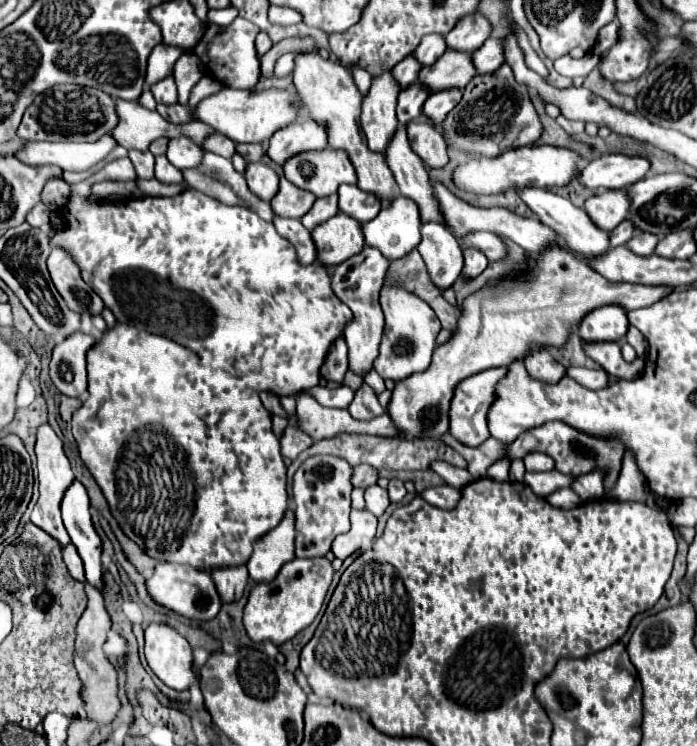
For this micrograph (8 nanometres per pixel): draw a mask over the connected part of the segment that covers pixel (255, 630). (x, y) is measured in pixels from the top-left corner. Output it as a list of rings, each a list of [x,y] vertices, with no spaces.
[[[295,558],[287,562],[273,582],[257,582],[245,604],[243,624],[253,642],[271,640],[273,644],[283,644],[291,640],[297,632],[307,628],[319,614],[329,584],[333,580],[331,560],[321,558]]]

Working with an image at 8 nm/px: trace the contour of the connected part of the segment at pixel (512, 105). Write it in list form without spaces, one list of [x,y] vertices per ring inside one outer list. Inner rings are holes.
[[[507,64],[489,76],[473,76],[463,88],[463,100],[441,124],[449,150],[457,154],[501,154],[511,148],[531,146],[541,136],[541,130],[543,126],[527,96],[527,88],[515,82]]]

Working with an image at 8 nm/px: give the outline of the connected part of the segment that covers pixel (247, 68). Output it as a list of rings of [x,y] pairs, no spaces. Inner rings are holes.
[[[235,18],[233,24],[213,30],[213,34],[205,34],[203,40],[195,46],[195,54],[199,56],[199,60],[203,62],[209,74],[223,80],[223,86],[253,88],[259,80],[259,56],[255,52],[257,34],[259,34],[259,28],[253,22],[245,18]]]

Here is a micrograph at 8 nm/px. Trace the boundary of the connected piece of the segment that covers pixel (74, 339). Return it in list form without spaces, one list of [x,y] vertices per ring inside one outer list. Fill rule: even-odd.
[[[77,332],[53,348],[49,374],[61,394],[71,398],[83,398],[87,394],[85,352],[93,344],[93,336]]]

